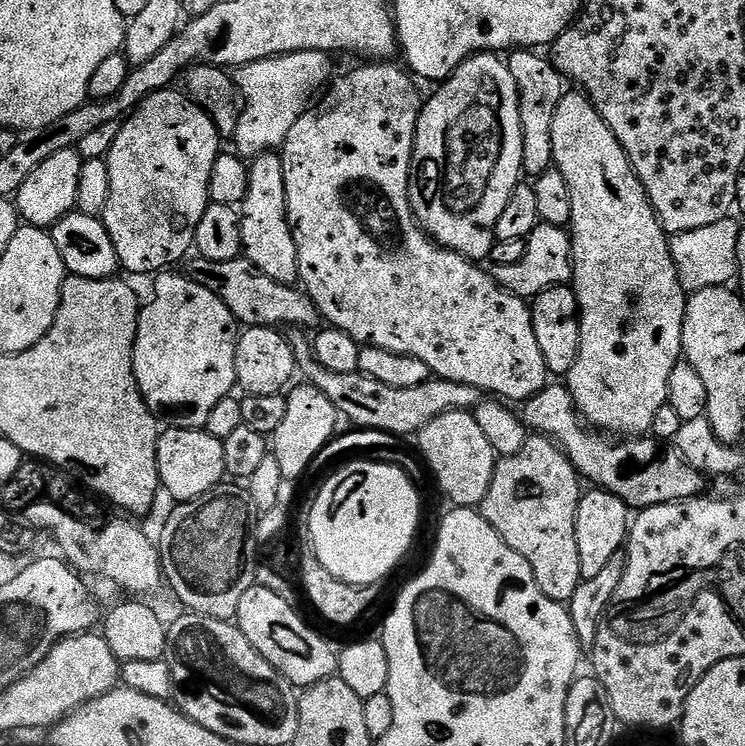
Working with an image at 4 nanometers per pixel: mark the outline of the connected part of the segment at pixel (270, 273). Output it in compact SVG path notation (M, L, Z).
M263 152L248 164L248 193L238 205L240 214L240 233L242 234L242 256L250 261L266 278L274 278L274 282L295 285L300 278L298 270L298 250L294 246L292 231L288 225L288 207L286 206L286 190L284 189L284 162L276 152Z

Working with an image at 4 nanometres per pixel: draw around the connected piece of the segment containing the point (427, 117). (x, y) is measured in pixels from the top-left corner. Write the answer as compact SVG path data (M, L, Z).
M478 52L469 60L464 60L456 67L456 71L439 85L440 88L432 97L423 101L420 117L416 123L414 146L412 147L412 164L408 167L408 201L416 222L440 245L449 248L464 259L473 262L484 262L491 257L492 245L496 243L496 223L502 215L506 202L510 202L510 194L522 183L522 122L520 121L520 95L514 82L514 74L510 74L507 59L501 58L495 52Z

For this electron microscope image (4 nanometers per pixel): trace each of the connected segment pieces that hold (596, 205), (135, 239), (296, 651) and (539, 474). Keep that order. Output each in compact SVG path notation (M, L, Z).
M565 91L560 104L554 110L552 145L554 146L552 162L555 171L562 174L562 178L566 180L566 186L570 188L570 214L572 215L572 223L570 225L570 235L572 237L572 278L570 287L576 293L576 301L580 307L580 349L578 350L578 358L566 377L568 395L572 397L572 403L577 413L593 429L599 430L604 434L621 432L619 435L624 438L640 438L645 434L651 433L654 414L658 414L658 410L662 410L662 406L668 402L670 370L674 370L674 366L681 363L684 351L684 347L682 346L682 326L684 325L686 296L680 287L680 279L672 261L670 240L664 229L660 227L656 212L652 208L652 203L649 202L648 196L640 184L640 179L634 174L634 170L628 161L628 156L622 150L618 138L614 138L610 126L606 126L606 122L598 114L598 110L594 105L588 101L583 91Z
M165 90L150 94L140 102L140 105L127 113L126 119L121 123L118 130L118 138L114 138L114 146L107 154L108 169L110 170L110 198L106 198L106 210L102 221L110 234L110 239L117 251L119 267L136 276L148 276L159 274L176 266L176 263L189 251L193 251L196 242L198 222L202 222L202 214L206 214L209 206L208 187L210 186L210 174L214 170L214 162L222 155L222 137L216 129L212 118L196 104L194 99L189 98L183 91Z
M253 586L242 594L242 602L238 602L235 623L250 640L250 646L274 666L277 677L284 679L285 676L292 684L311 686L329 679L337 671L338 656L314 629L304 625L296 610L273 591Z
M532 434L522 450L518 450L518 454L497 459L486 498L478 506L480 515L486 518L486 522L490 522L490 526L503 538L506 546L510 546L510 550L518 550L518 554L522 554L522 558L530 562L530 570L534 570L538 590L542 590L546 598L562 605L567 605L574 598L574 590L578 590L581 581L580 555L576 541L576 511L582 495L580 484L582 485L581 477L560 445L549 437Z

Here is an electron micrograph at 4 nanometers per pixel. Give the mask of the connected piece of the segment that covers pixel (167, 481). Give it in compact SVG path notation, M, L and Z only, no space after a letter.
M165 427L156 447L160 483L165 493L173 496L173 501L183 502L204 496L217 487L220 479L225 479L224 441L214 438L207 430L199 428Z

